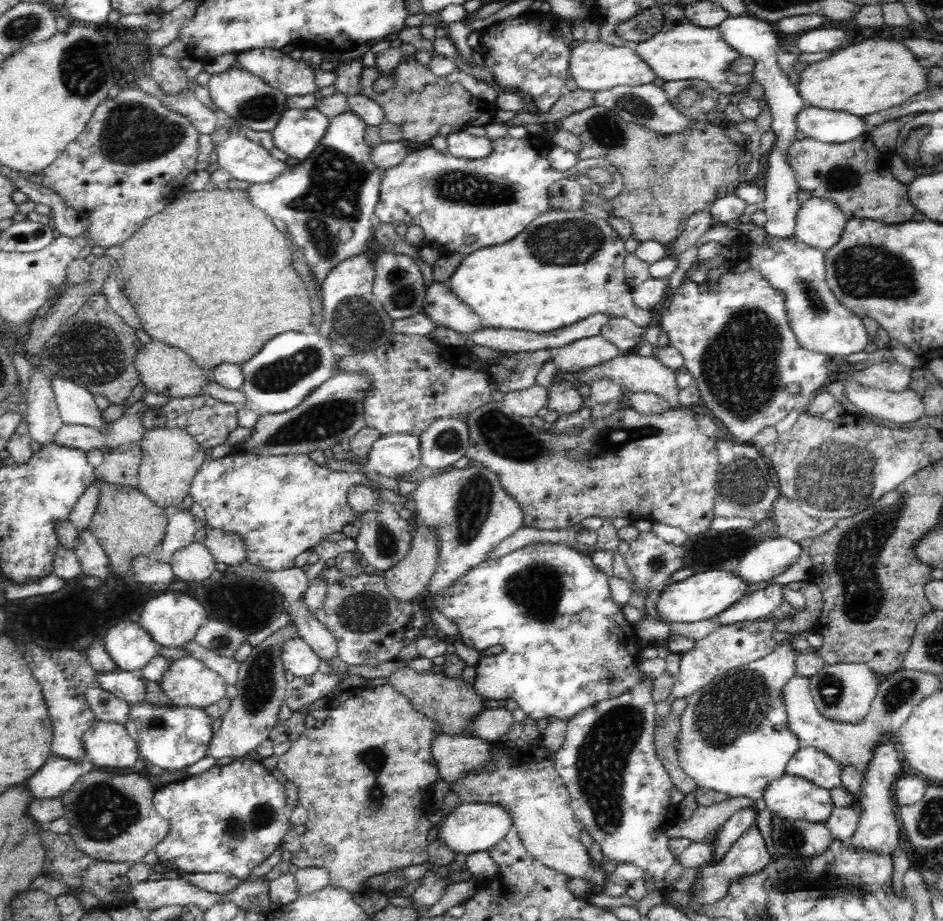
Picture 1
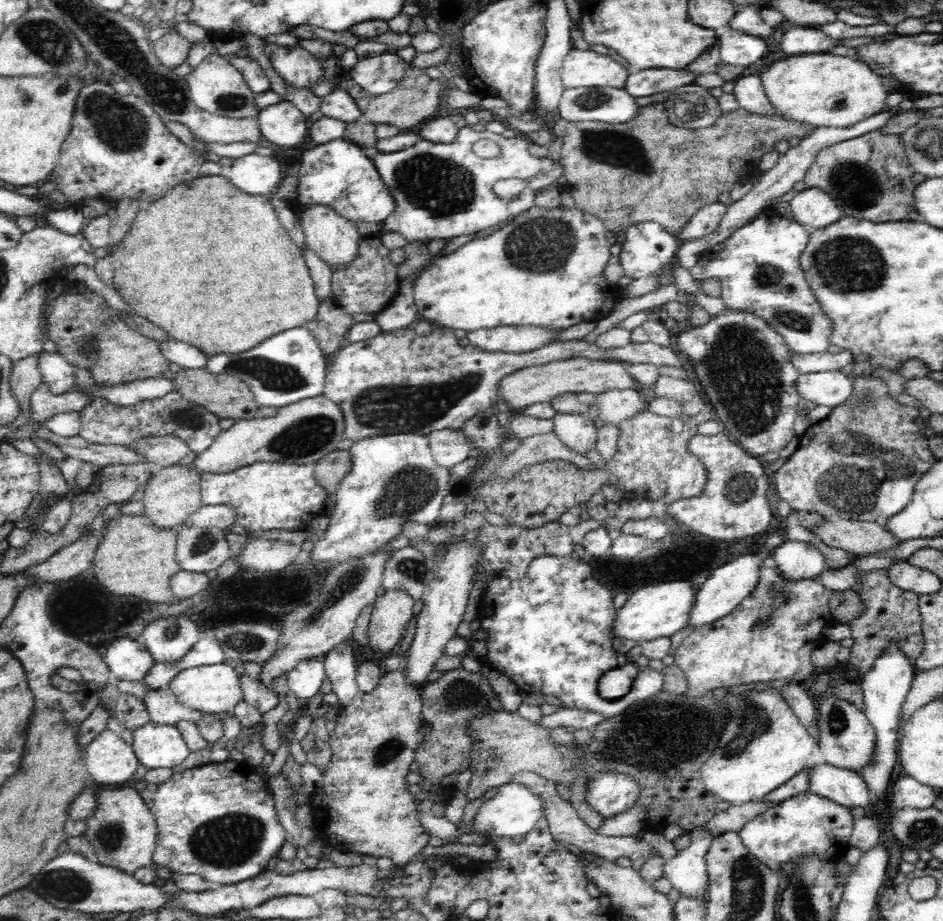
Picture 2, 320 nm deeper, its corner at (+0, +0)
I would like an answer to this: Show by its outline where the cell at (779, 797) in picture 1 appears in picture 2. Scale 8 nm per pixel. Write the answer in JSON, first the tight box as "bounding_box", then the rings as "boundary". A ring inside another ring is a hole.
{"bounding_box":[738,791,854,876],"boundary":[[[804,791],[776,806],[771,805],[760,816],[750,820],[738,834],[758,862],[773,868],[781,876],[779,864],[791,862],[798,856],[819,854],[841,861],[851,847],[854,822],[851,810],[847,807],[811,791]]]}

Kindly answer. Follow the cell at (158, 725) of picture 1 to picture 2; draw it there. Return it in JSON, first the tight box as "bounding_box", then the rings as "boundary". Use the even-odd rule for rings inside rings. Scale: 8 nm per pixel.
{"bounding_box":[133,723,190,768],"boundary":[[[147,723],[133,730],[133,751],[146,768],[173,768],[190,754],[181,731],[166,723]]]}

